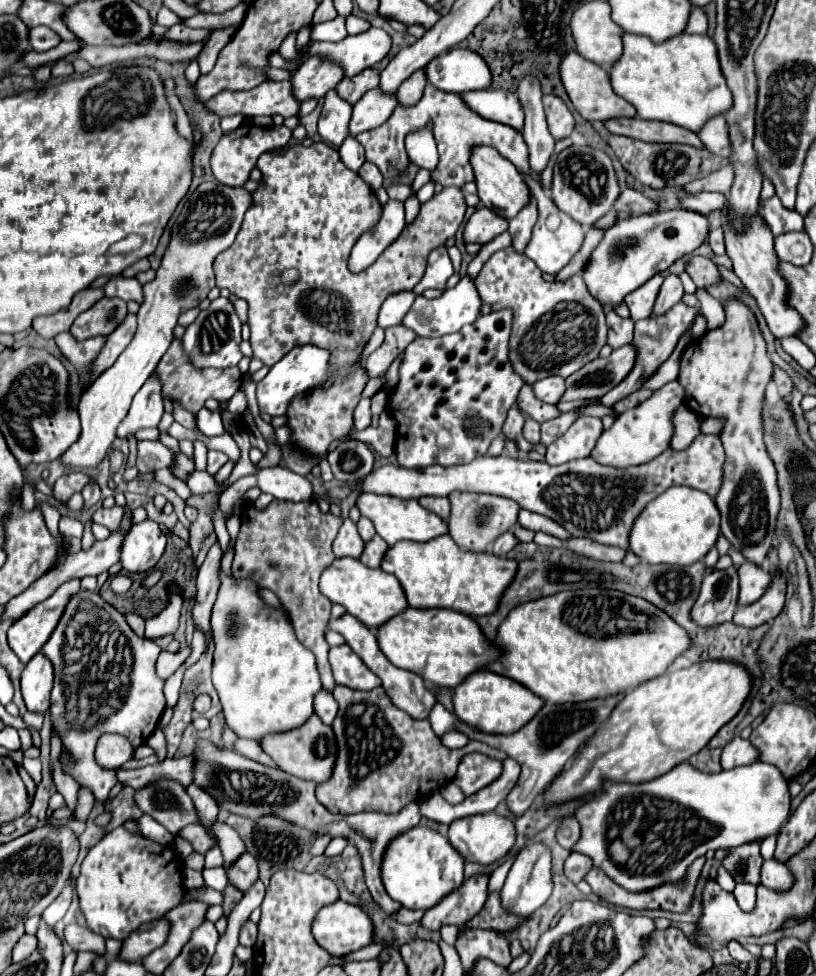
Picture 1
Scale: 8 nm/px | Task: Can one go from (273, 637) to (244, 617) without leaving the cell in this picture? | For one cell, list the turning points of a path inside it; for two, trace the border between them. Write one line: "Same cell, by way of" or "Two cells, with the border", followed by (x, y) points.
Same cell, by way of (260, 624)

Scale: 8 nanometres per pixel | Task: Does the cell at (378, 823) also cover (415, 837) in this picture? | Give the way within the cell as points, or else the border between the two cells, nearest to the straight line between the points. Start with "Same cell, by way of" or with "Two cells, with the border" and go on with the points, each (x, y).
Two cells, with the border (383, 884), (380, 876), (380, 866), (384, 850), (388, 847), (390, 840), (399, 836), (402, 832), (407, 832), (410, 828), (421, 825)

